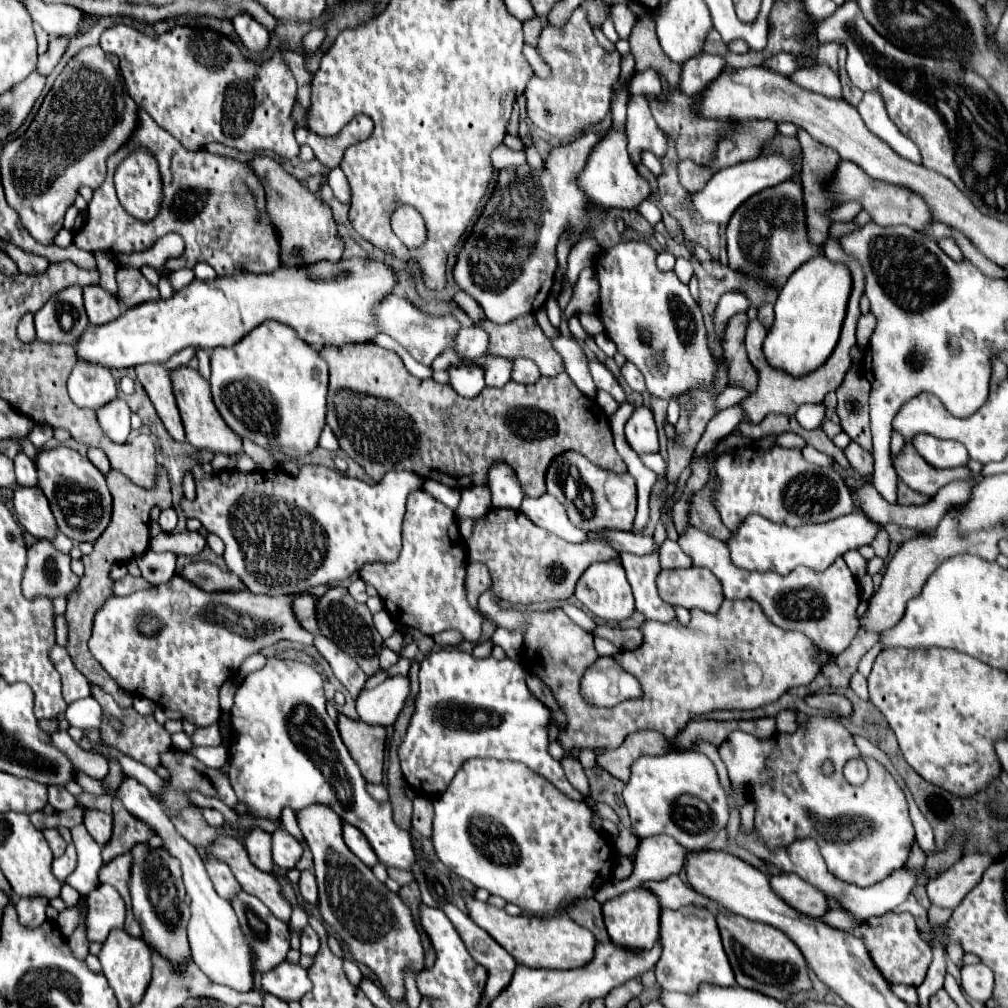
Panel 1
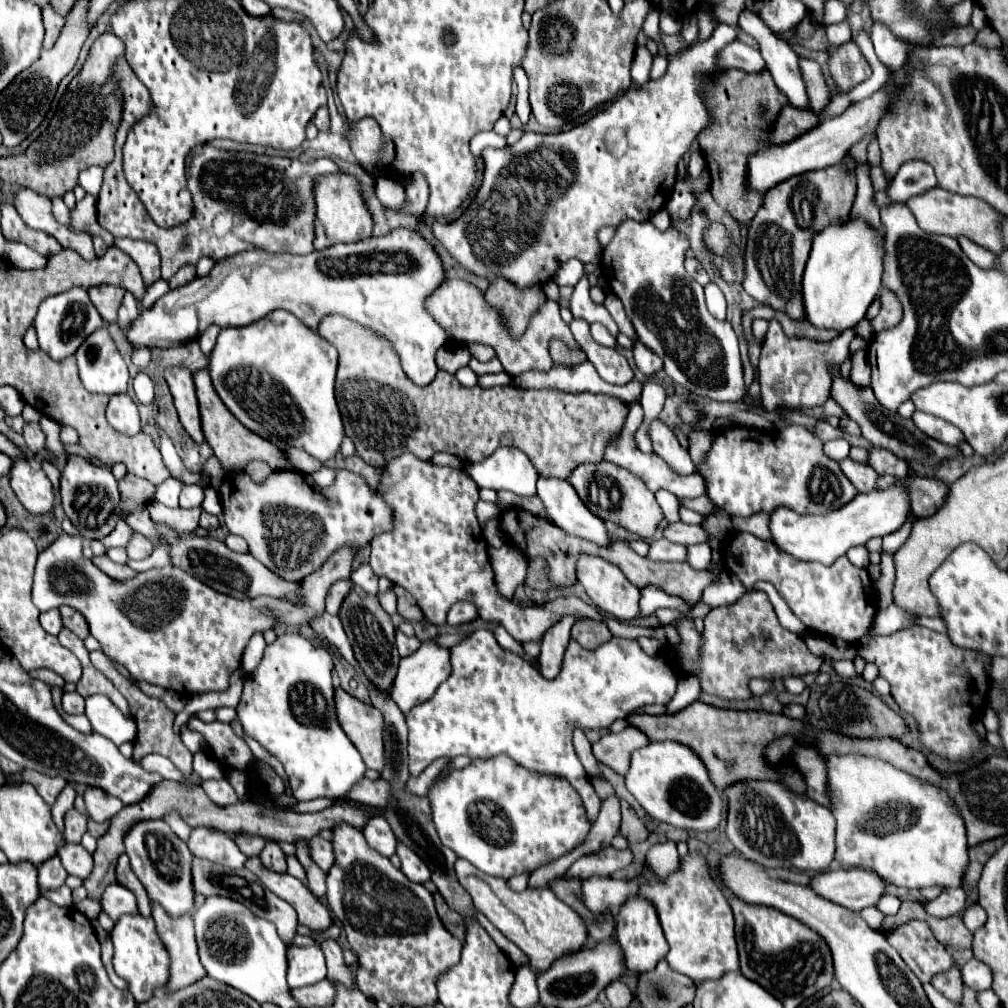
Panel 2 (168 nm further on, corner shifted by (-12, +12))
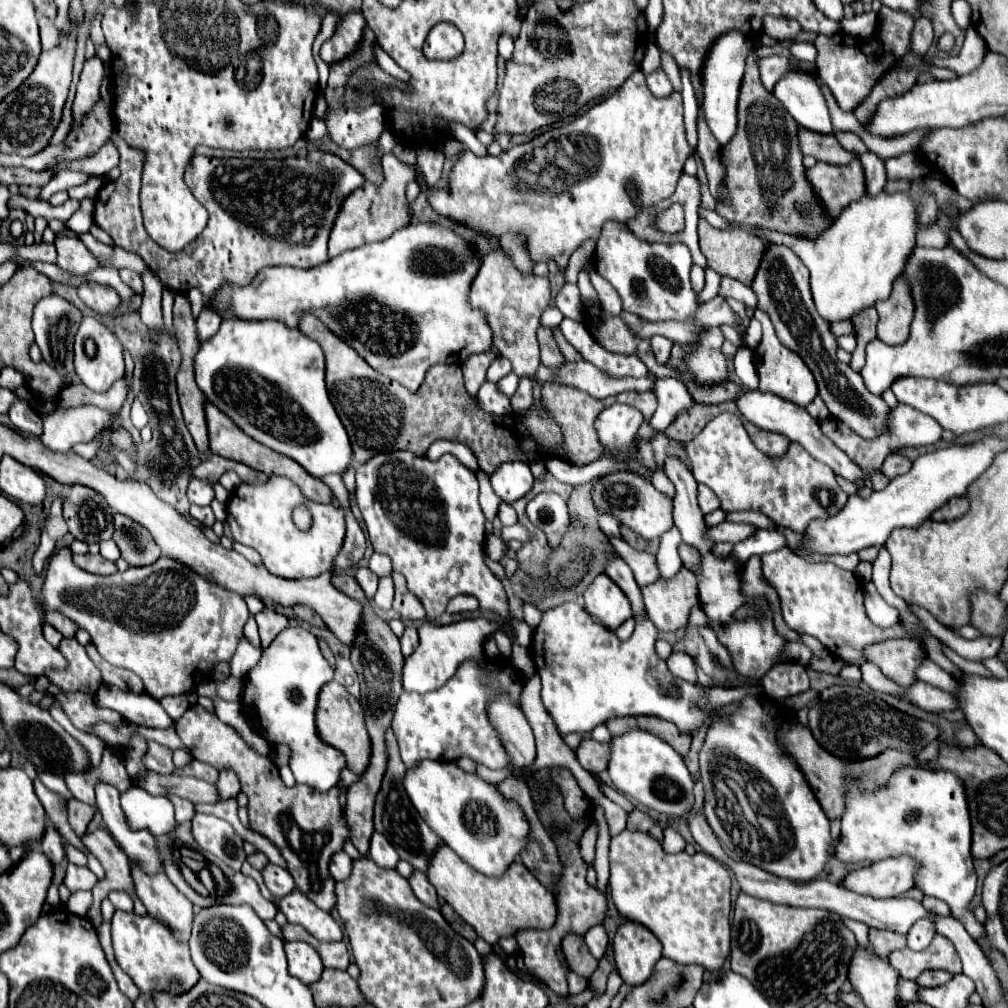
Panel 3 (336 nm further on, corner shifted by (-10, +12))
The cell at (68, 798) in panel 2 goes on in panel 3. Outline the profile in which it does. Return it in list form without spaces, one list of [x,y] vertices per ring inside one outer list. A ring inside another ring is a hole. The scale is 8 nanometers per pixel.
[[[64,842],[64,846],[66,846],[68,860],[70,860],[72,864],[76,864],[76,866],[86,866],[86,864],[88,864],[88,858],[86,858],[80,850],[76,850],[76,848],[74,848],[74,846],[70,846],[68,842]]]

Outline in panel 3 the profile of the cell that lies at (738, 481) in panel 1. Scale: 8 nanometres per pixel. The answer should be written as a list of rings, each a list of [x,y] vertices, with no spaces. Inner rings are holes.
[[[730,412],[718,414],[708,422],[694,440],[684,444],[684,452],[696,482],[712,488],[724,510],[758,510],[768,514],[778,526],[786,526],[800,534],[812,520],[826,520],[838,514],[848,500],[836,484],[834,472],[822,462],[810,458],[800,444],[792,442],[782,458],[768,458],[752,444],[740,418]]]

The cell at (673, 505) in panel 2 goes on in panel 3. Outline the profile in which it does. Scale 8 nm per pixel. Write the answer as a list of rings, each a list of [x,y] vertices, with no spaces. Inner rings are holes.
[[[676,526],[660,538],[660,548],[658,548],[658,552],[656,552],[660,578],[670,580],[670,578],[674,578],[674,574],[678,574],[678,570],[682,568],[682,560],[680,560],[680,556],[678,556],[678,544],[680,544],[680,542],[682,542],[682,538],[680,538]]]

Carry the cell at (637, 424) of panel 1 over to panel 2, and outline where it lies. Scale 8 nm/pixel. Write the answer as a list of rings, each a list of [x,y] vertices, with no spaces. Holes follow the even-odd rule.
[[[656,418],[656,422],[652,422],[652,426],[648,426],[648,436],[652,440],[654,452],[660,458],[664,458],[678,474],[692,474],[694,472],[694,464],[690,460],[690,454],[678,444],[674,432],[660,418]]]

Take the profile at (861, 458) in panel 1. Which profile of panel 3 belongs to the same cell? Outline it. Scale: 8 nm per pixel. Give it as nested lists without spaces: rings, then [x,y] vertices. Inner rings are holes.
[[[890,454],[890,456],[884,460],[882,472],[892,480],[892,478],[896,478],[896,476],[900,476],[900,474],[906,474],[906,472],[910,470],[910,466],[912,466],[912,462],[910,462],[906,456],[902,456],[902,454]]]

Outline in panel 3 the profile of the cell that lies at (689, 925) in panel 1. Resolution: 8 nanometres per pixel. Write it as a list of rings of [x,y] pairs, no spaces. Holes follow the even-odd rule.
[[[624,830],[612,836],[610,842],[610,880],[608,894],[618,910],[618,914],[630,922],[646,926],[662,944],[662,956],[678,964],[700,964],[706,970],[718,970],[730,954],[730,874],[712,856],[696,852],[694,856],[686,852],[668,854],[662,842],[638,830]]]

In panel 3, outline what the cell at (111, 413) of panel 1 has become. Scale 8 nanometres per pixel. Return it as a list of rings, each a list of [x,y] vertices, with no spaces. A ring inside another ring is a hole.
[[[96,406],[82,408],[58,408],[50,416],[42,416],[44,434],[42,444],[54,452],[70,452],[74,444],[90,442],[104,424],[112,424],[110,412]]]

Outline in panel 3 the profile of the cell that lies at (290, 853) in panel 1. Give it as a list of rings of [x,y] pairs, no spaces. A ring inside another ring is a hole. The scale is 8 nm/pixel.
[[[338,852],[332,862],[330,862],[330,874],[334,880],[342,880],[348,878],[352,870],[352,858],[346,852]]]

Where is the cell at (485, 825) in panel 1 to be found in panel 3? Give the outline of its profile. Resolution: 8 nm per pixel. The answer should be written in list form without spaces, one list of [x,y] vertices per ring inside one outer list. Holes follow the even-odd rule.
[[[418,762],[404,774],[404,790],[424,822],[448,844],[466,864],[486,876],[502,876],[526,842],[528,822],[520,806],[506,802],[500,792],[476,774],[468,774],[454,762]]]

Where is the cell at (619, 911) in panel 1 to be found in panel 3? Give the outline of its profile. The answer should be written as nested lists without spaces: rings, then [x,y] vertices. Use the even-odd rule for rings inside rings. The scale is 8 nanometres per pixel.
[[[624,922],[614,936],[614,962],[624,984],[634,988],[646,982],[662,956],[658,938],[642,924]]]

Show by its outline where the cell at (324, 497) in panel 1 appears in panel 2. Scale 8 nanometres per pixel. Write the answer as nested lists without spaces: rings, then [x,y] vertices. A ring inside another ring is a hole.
[[[338,468],[334,472],[336,478],[328,490],[320,488],[312,476],[294,470],[272,472],[260,484],[248,478],[248,492],[240,492],[228,476],[218,488],[224,522],[232,534],[248,542],[250,554],[264,562],[268,570],[288,578],[288,582],[300,582],[340,546],[362,550],[376,534],[392,530],[392,508],[380,498],[380,490],[370,488],[364,476],[350,470]]]

